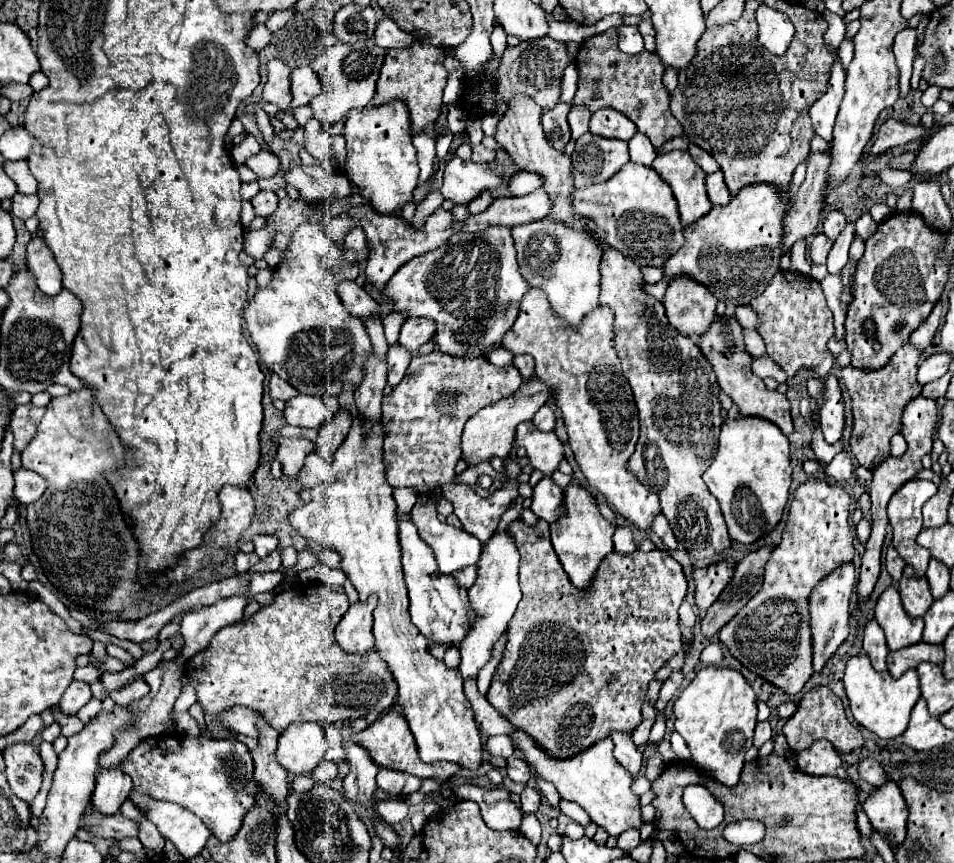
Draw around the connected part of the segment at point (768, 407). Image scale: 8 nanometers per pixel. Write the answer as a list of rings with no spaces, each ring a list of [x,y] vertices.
[[[717,318],[711,324],[709,332],[699,338],[699,348],[701,348],[703,356],[711,362],[721,390],[737,404],[741,416],[757,416],[757,418],[771,420],[775,426],[779,426],[779,430],[785,436],[789,436],[793,432],[787,396],[779,394],[779,392],[769,392],[765,388],[763,380],[751,372],[751,356],[745,350],[743,332],[741,332],[741,326],[737,324],[735,318]]]

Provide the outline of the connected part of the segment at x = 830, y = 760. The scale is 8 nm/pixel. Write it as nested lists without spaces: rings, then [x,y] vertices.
[[[817,740],[811,748],[797,752],[799,770],[809,776],[837,776],[849,780],[847,772],[841,766],[841,758],[827,740]]]

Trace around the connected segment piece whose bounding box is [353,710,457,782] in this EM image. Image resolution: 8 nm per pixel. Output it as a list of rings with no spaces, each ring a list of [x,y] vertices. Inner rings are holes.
[[[397,710],[385,712],[369,728],[355,734],[353,738],[369,752],[369,756],[373,758],[373,762],[377,766],[383,766],[383,768],[389,768],[389,770],[409,772],[409,774],[415,774],[419,778],[433,778],[433,780],[439,780],[439,782],[447,782],[451,778],[451,774],[457,770],[455,764],[433,766],[433,764],[421,762],[421,758],[417,756],[417,748],[415,748],[415,740],[413,740],[413,734],[409,730],[409,724],[407,724],[405,716],[401,712],[397,712]]]

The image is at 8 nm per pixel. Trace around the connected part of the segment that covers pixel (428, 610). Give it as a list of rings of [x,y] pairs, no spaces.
[[[409,518],[399,520],[399,528],[401,528],[401,532],[399,532],[401,534],[401,550],[403,550],[401,560],[403,560],[403,572],[405,572],[407,592],[409,592],[411,622],[431,642],[445,644],[445,646],[459,646],[473,624],[473,610],[467,606],[469,604],[467,590],[461,588],[453,576],[445,576],[439,572],[433,550],[429,548],[429,544],[425,544],[417,536],[417,528],[413,526],[413,522]]]

